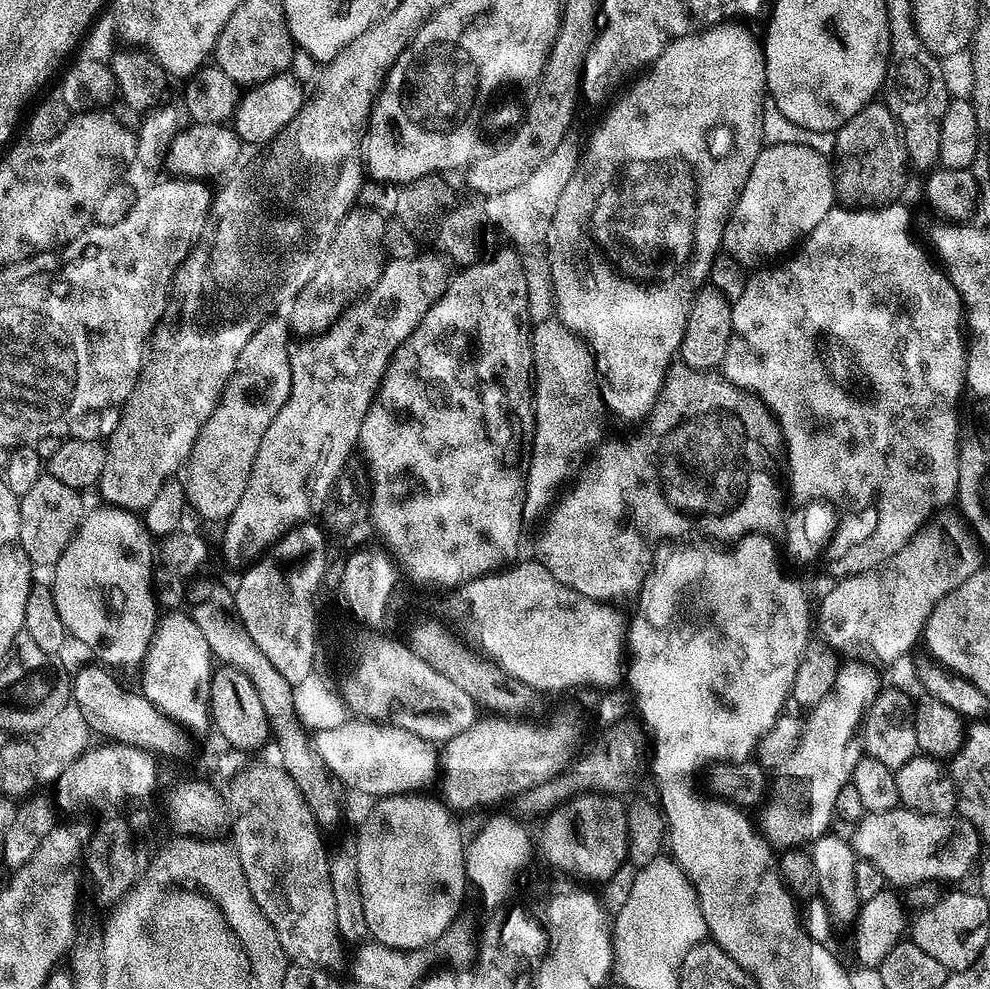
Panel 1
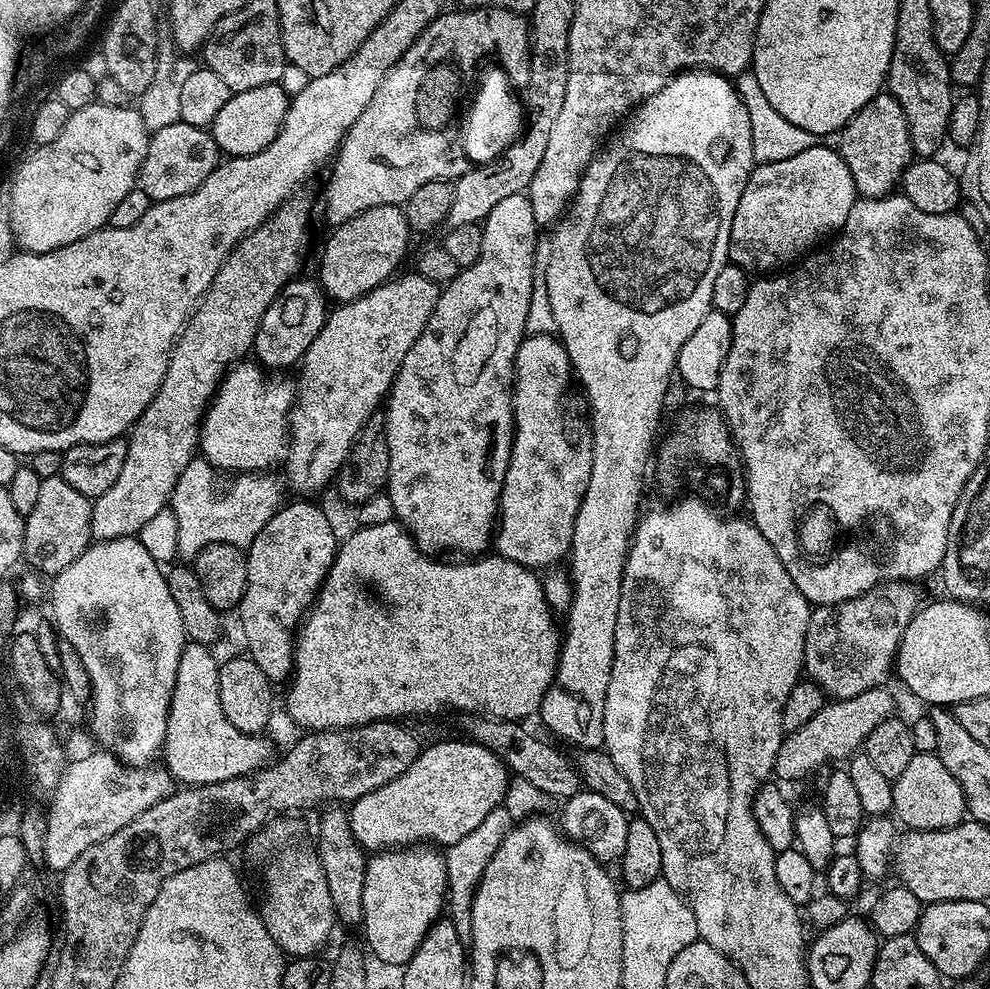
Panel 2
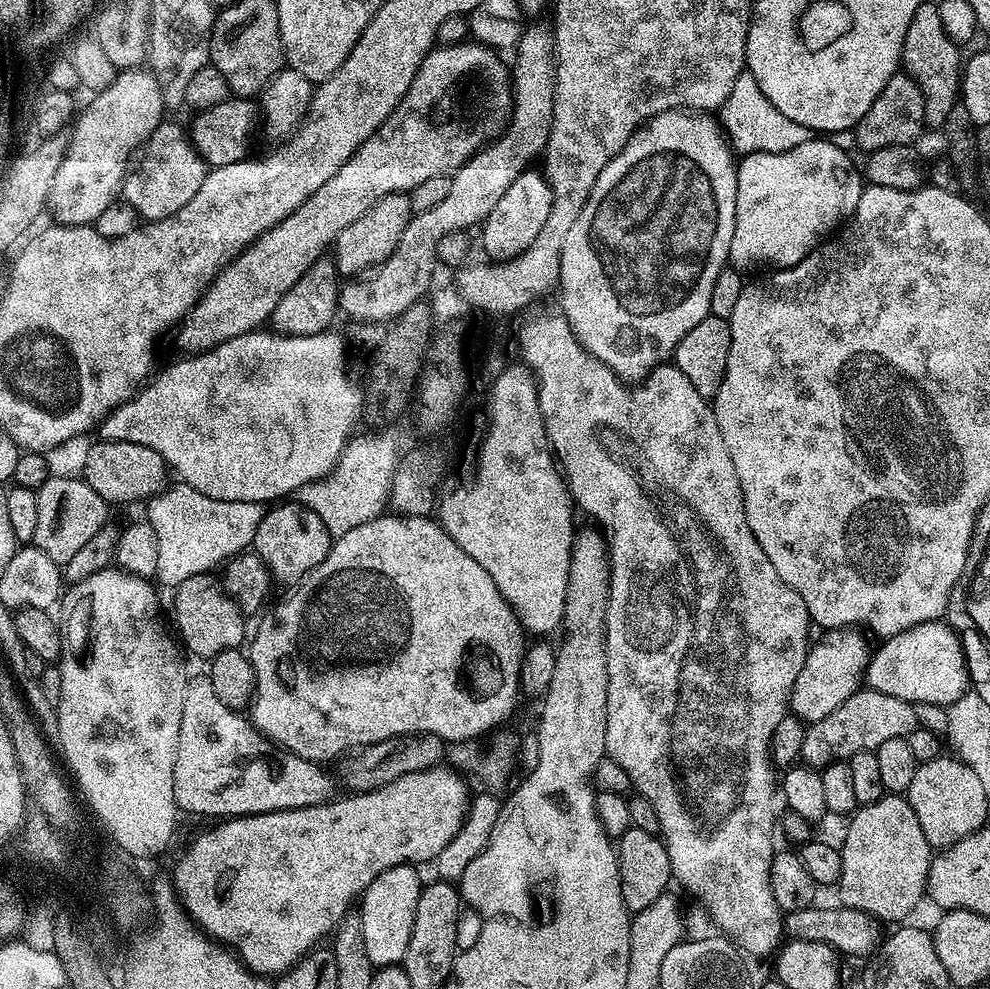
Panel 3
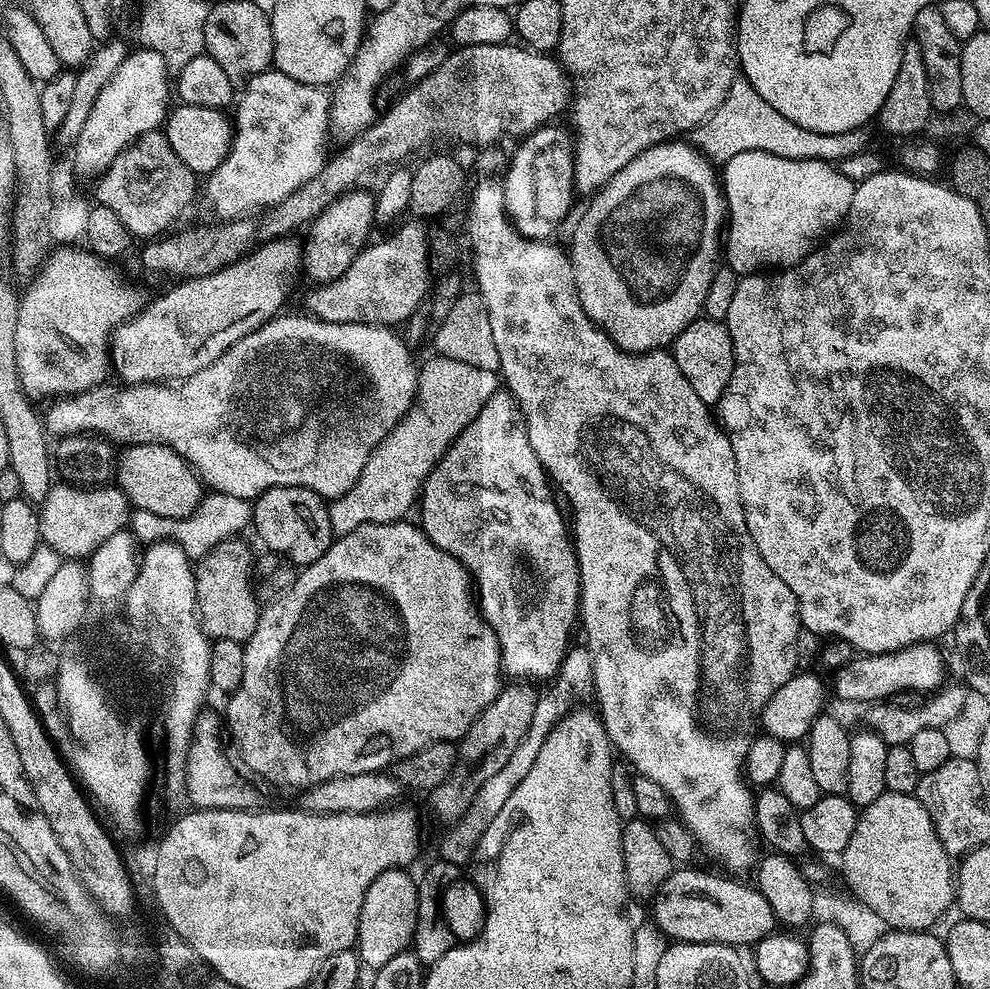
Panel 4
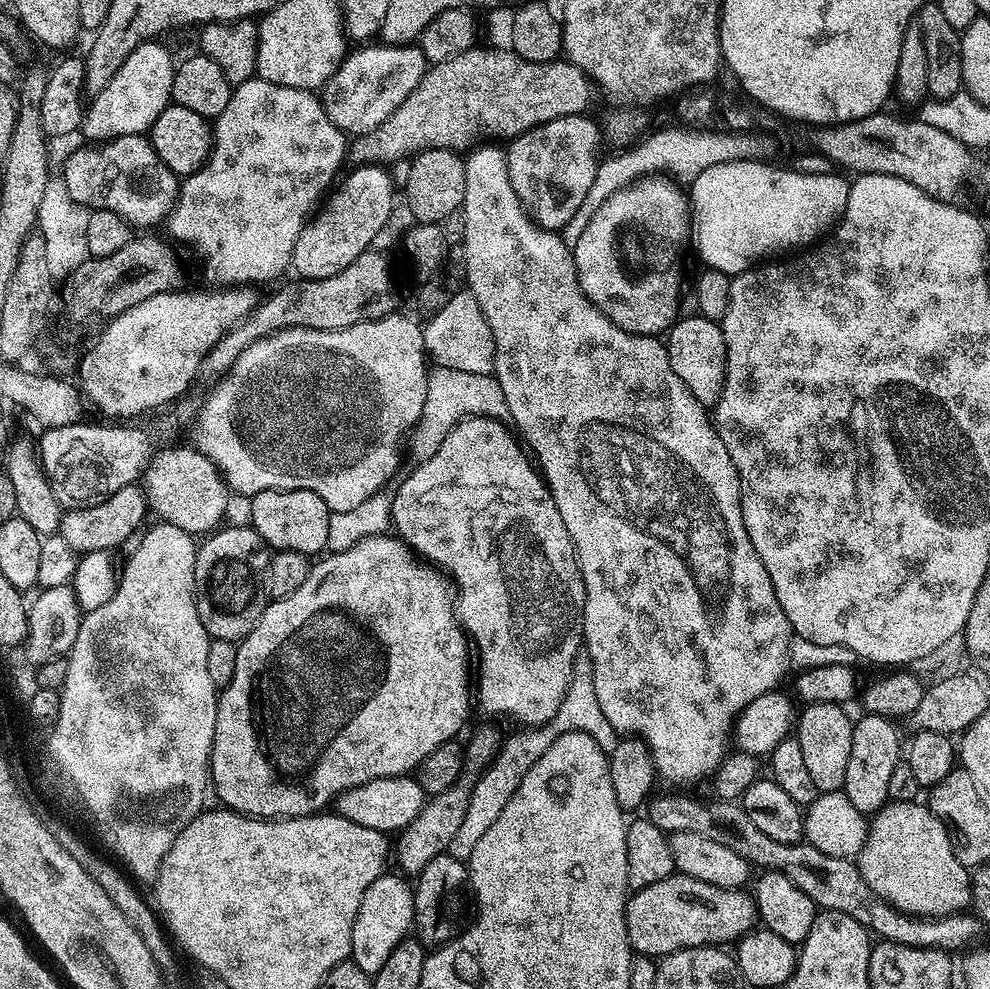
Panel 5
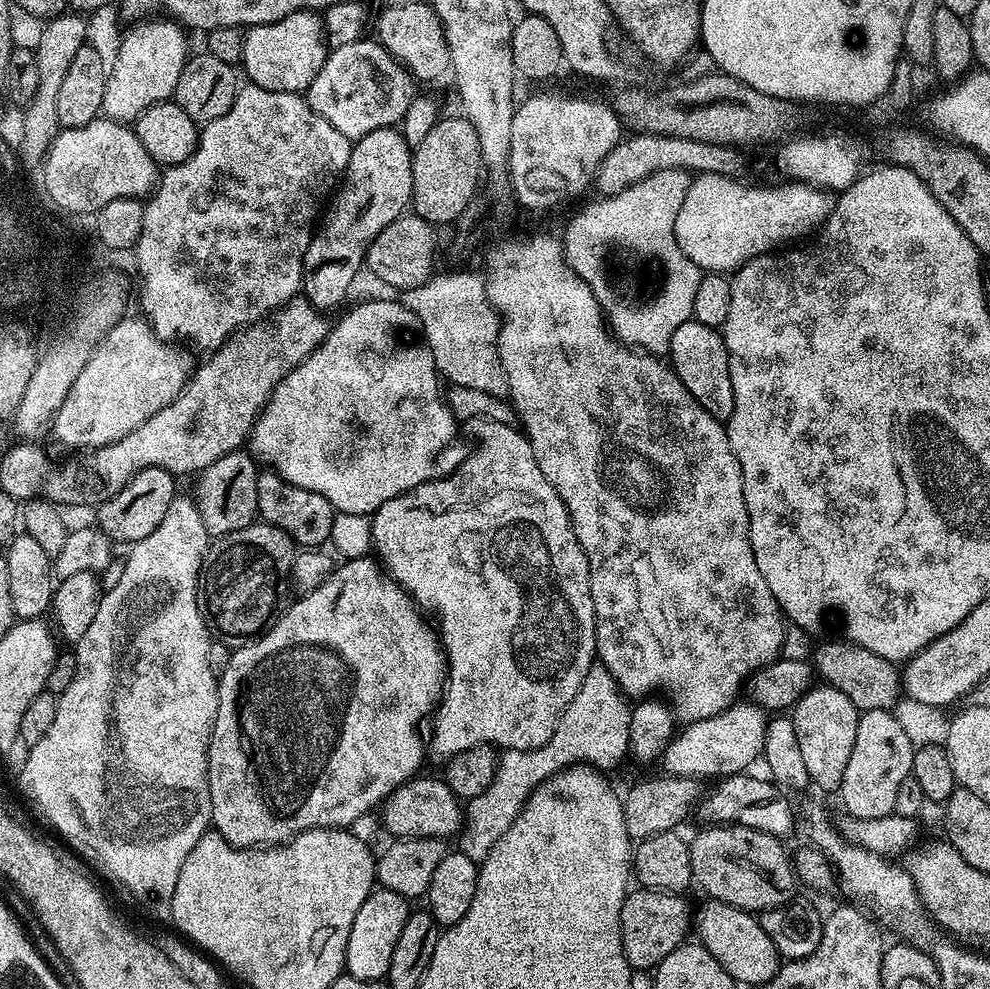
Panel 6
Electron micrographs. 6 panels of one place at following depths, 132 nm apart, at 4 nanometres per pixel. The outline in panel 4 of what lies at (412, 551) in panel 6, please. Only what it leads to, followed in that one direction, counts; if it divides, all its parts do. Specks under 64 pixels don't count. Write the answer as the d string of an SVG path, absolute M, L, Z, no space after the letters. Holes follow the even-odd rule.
M498 390L482 406L482 410L471 420L462 430L458 439L450 445L448 453L443 456L434 466L432 473L424 480L424 487L418 497L418 512L420 508L421 520L418 520L419 527L424 533L446 554L458 558L468 570L469 576L474 581L475 591L478 593L478 603L480 612L484 615L484 620L492 627L494 634L500 643L500 659L505 673L508 672L512 678L536 678L532 676L555 677L560 670L560 663L564 660L564 655L568 653L572 636L572 627L577 627L578 613L580 610L580 567L576 561L576 549L573 537L570 535L569 525L566 523L566 516L560 513L560 508L556 505L557 497L554 495L553 485L548 479L542 462L538 462L538 454L534 454L534 446L530 446L530 434L526 430L524 412L512 397L512 393L507 390Z

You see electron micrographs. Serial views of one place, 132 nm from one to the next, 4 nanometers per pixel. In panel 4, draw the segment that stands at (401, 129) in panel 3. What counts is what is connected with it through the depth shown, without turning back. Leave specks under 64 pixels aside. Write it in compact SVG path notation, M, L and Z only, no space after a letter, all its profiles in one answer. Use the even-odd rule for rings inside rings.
M282 236L255 248L238 262L226 266L209 276L193 276L179 281L177 288L169 290L165 296L149 303L139 316L116 330L112 339L111 365L121 376L125 385L155 384L157 382L179 382L190 374L198 374L210 362L222 358L222 354L234 342L246 338L246 334L256 332L273 318L281 315L288 295L296 288L296 279L305 267L304 250L301 241L292 236Z

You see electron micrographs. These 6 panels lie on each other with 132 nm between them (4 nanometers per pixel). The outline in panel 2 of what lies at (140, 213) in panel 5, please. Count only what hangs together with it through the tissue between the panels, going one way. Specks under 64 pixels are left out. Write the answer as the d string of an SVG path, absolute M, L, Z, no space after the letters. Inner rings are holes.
M181 123L162 126L162 130L153 132L148 137L148 149L146 158L142 158L138 186L152 202L190 194L202 186L202 182L221 160L221 150L208 128Z

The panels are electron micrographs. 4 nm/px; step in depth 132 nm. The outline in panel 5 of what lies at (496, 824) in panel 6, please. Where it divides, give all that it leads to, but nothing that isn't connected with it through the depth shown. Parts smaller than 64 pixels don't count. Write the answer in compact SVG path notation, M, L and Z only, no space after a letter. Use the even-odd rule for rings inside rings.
M588 655L577 656L572 667L572 681L558 714L554 714L550 722L541 724L538 728L516 731L520 732L514 733L509 740L507 737L501 743L492 763L476 779L476 785L472 787L470 794L470 806L466 806L466 818L462 818L462 826L458 826L447 855L468 861L470 854L474 854L474 846L478 846L478 841L482 839L482 834L486 834L486 830L494 826L498 814L502 814L502 806L506 806L506 802L514 798L514 790L518 790L522 778L526 778L526 770L530 770L530 766L534 766L534 762L538 762L538 758L542 758L542 754L546 754L560 736L568 732L585 732L590 738L594 738L594 742L598 742L598 746L602 746L604 752L612 753L618 733L606 720L606 714L602 714L602 706L598 706L598 694L594 688L594 666Z

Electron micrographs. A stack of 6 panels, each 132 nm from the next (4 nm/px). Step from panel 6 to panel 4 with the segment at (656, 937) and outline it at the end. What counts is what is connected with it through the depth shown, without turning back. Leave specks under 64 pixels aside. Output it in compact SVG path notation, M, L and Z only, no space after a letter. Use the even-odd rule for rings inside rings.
M680 866L668 875L657 890L652 916L657 928L669 941L681 944L731 944L754 946L778 928L774 910L753 885L740 884L734 878L699 872L696 866Z

